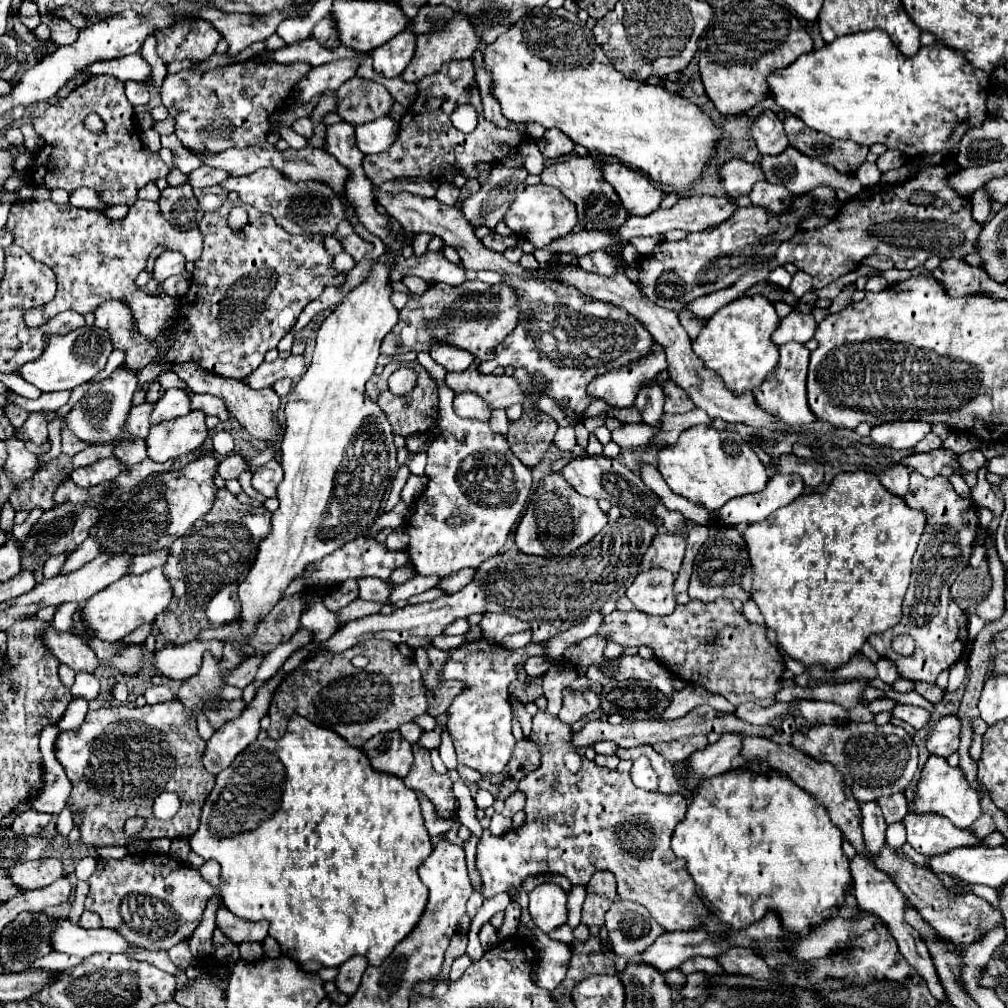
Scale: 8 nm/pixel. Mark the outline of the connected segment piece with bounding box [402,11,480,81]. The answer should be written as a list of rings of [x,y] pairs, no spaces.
[[[454,11],[454,15],[446,21],[446,25],[442,29],[418,35],[418,39],[416,39],[416,53],[414,53],[410,65],[404,69],[402,79],[404,81],[418,81],[424,75],[430,75],[430,73],[438,71],[438,67],[440,67],[442,61],[470,59],[478,47],[480,47],[480,37],[478,37],[476,29],[472,27],[472,23],[466,19],[466,15]]]

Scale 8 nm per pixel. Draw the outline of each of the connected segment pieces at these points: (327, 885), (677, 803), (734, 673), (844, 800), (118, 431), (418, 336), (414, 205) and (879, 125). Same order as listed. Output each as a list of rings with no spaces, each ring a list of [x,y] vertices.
[[[296,713],[288,721],[288,729],[284,737],[266,739],[250,745],[244,753],[240,753],[234,759],[234,763],[228,769],[218,773],[216,785],[202,807],[200,827],[188,841],[194,853],[198,853],[204,859],[216,859],[220,863],[222,867],[220,891],[222,891],[224,907],[240,919],[248,919],[248,921],[268,919],[272,923],[270,937],[274,937],[282,945],[282,953],[286,957],[298,963],[314,959],[326,967],[340,967],[352,955],[366,955],[370,965],[380,965],[384,957],[390,955],[394,945],[402,941],[402,937],[406,937],[406,933],[416,925],[426,905],[426,887],[418,877],[418,865],[432,853],[432,841],[422,821],[418,795],[412,789],[408,789],[402,779],[390,773],[376,771],[370,765],[368,757],[362,753],[362,749],[350,747],[348,741],[342,739],[338,733],[330,729],[322,729]]]
[[[538,711],[534,715],[530,739],[538,739],[540,743],[542,765],[538,771],[528,773],[518,785],[518,789],[526,793],[526,823],[522,829],[500,837],[494,837],[488,829],[484,829],[476,853],[476,869],[482,879],[482,897],[490,899],[498,893],[510,893],[512,889],[518,889],[526,877],[542,873],[558,873],[568,877],[574,885],[586,885],[596,871],[606,869],[616,875],[618,895],[644,905],[666,931],[696,929],[698,921],[702,921],[708,911],[696,895],[694,879],[688,875],[684,861],[678,859],[670,847],[674,827],[686,815],[688,801],[684,803],[684,797],[680,795],[664,795],[658,791],[652,793],[634,787],[630,773],[600,767],[580,755],[570,745],[570,735],[570,725],[560,721],[550,711]]]
[[[722,597],[712,603],[690,601],[688,605],[676,605],[674,613],[664,617],[646,615],[638,609],[628,613],[612,611],[604,615],[596,635],[604,637],[604,633],[622,647],[650,647],[672,673],[726,697],[732,705],[750,701],[760,707],[770,707],[780,689],[778,681],[784,671],[784,659],[776,645],[768,643],[766,627],[748,623]]]
[[[746,737],[744,739],[744,747],[742,747],[742,755],[744,759],[766,759],[774,769],[780,769],[782,773],[786,773],[796,785],[800,785],[802,789],[806,789],[808,793],[814,795],[814,799],[826,807],[832,823],[836,827],[840,827],[840,831],[850,839],[850,843],[854,845],[854,849],[858,853],[866,853],[864,841],[862,841],[862,813],[860,813],[860,803],[854,799],[854,795],[842,787],[842,773],[834,773],[834,765],[830,763],[820,763],[810,759],[808,755],[802,755],[798,749],[794,749],[792,745],[776,745],[770,739],[762,739],[762,737]]]
[[[116,369],[108,379],[94,383],[90,391],[66,413],[66,425],[78,439],[86,441],[88,445],[110,445],[114,457],[128,469],[146,459],[144,439],[132,437],[126,431],[126,419],[132,409],[132,395],[136,391],[136,383],[138,383],[136,373]]]
[[[464,281],[458,287],[446,283],[430,285],[422,295],[410,293],[410,307],[400,311],[396,327],[384,337],[382,355],[402,355],[408,351],[430,351],[432,343],[448,343],[470,351],[476,359],[494,359],[496,347],[518,323],[516,293],[502,283],[486,285],[482,281]]]
[[[374,187],[374,199],[378,205],[382,205],[386,209],[386,213],[390,217],[394,217],[406,231],[410,233],[432,233],[438,235],[444,245],[454,247],[460,253],[462,265],[466,269],[490,269],[490,271],[498,271],[498,273],[522,273],[524,269],[518,263],[510,263],[504,259],[502,253],[496,251],[488,251],[482,241],[474,235],[474,227],[462,217],[458,207],[450,207],[450,205],[442,205],[438,199],[434,197],[420,197],[420,195],[412,195],[412,193],[398,193],[398,195],[390,195],[380,191],[378,187]]]
[[[882,31],[838,37],[822,49],[798,57],[794,65],[776,69],[766,77],[766,83],[772,99],[784,111],[800,117],[810,129],[860,145],[884,143],[888,149],[904,151],[908,157],[946,151],[948,135],[964,119],[968,119],[970,125],[980,125],[988,115],[986,97],[992,89],[988,73],[968,65],[962,53],[950,51],[937,41],[931,46],[921,46],[914,57],[906,57]]]

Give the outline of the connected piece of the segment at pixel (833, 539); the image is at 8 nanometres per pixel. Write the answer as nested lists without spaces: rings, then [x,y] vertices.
[[[858,471],[858,473],[838,473],[830,487],[824,493],[810,493],[798,497],[798,501],[792,501],[790,505],[776,509],[764,523],[760,521],[758,525],[748,525],[744,531],[744,539],[748,545],[750,553],[750,563],[754,565],[754,585],[752,585],[752,601],[758,605],[762,611],[766,625],[772,627],[778,635],[778,645],[796,661],[802,661],[804,665],[812,663],[822,663],[828,669],[836,669],[844,665],[854,653],[860,651],[864,645],[866,637],[872,633],[882,633],[890,627],[894,627],[902,619],[902,601],[908,589],[910,573],[912,573],[912,557],[916,553],[916,547],[920,543],[920,537],[926,531],[926,513],[922,509],[910,509],[908,503],[890,493],[874,473],[868,471]]]

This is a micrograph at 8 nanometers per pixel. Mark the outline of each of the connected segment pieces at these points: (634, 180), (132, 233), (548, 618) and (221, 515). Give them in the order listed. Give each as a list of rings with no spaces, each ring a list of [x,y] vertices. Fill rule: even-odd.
[[[604,163],[604,179],[616,189],[628,215],[648,215],[656,211],[666,197],[644,173],[624,163]]]
[[[138,199],[122,221],[108,221],[102,211],[96,209],[58,207],[52,201],[16,201],[10,207],[6,229],[14,235],[16,245],[26,249],[36,261],[44,261],[58,277],[56,297],[50,303],[24,313],[26,327],[44,325],[50,317],[66,309],[86,315],[108,299],[120,299],[132,305],[140,333],[152,341],[170,325],[170,321],[176,321],[179,304],[167,295],[154,297],[142,293],[134,285],[136,275],[144,271],[148,255],[158,245],[184,253],[188,261],[198,261],[202,257],[202,233],[198,229],[176,231],[162,217],[156,201]]]
[[[620,517],[618,521],[608,523],[606,535],[598,533],[598,537],[594,537],[592,541],[588,541],[586,545],[576,549],[576,553],[572,553],[572,555],[534,557],[534,555],[526,555],[522,551],[498,553],[496,559],[490,559],[490,561],[486,561],[486,565],[478,567],[478,577],[470,585],[466,585],[466,589],[462,589],[454,595],[440,597],[440,599],[430,601],[430,603],[418,603],[418,605],[406,605],[404,609],[394,609],[390,615],[368,615],[368,617],[350,621],[332,639],[324,641],[320,645],[320,649],[342,653],[348,647],[356,645],[358,641],[368,641],[368,639],[388,639],[388,641],[394,641],[398,645],[404,645],[408,637],[430,637],[430,639],[434,639],[434,637],[442,635],[444,629],[450,623],[454,623],[456,619],[470,617],[472,613],[490,613],[490,611],[508,613],[508,615],[514,615],[522,621],[530,621],[532,631],[534,631],[532,641],[540,643],[546,637],[554,637],[554,635],[578,625],[580,621],[584,621],[584,617],[598,611],[606,601],[618,601],[620,597],[624,597],[626,589],[630,587],[634,577],[640,573],[642,553],[646,553],[654,535],[656,535],[656,527],[652,521],[648,521],[644,517],[634,517],[634,519],[632,517]]]
[[[220,489],[210,513],[172,543],[164,569],[174,585],[174,601],[170,609],[154,621],[172,645],[184,645],[192,641],[200,629],[216,629],[238,617],[238,581],[246,577],[254,561],[254,539],[268,535],[270,515],[266,507],[240,503],[230,491]],[[252,523],[258,531],[252,531]]]

